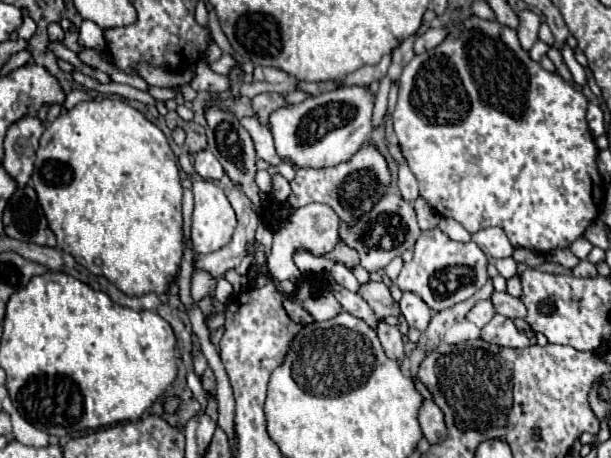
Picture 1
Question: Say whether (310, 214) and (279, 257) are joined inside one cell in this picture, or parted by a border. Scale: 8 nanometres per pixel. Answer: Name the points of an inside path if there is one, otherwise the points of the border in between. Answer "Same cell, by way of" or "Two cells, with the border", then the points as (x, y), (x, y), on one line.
Same cell, by way of (287, 233)

